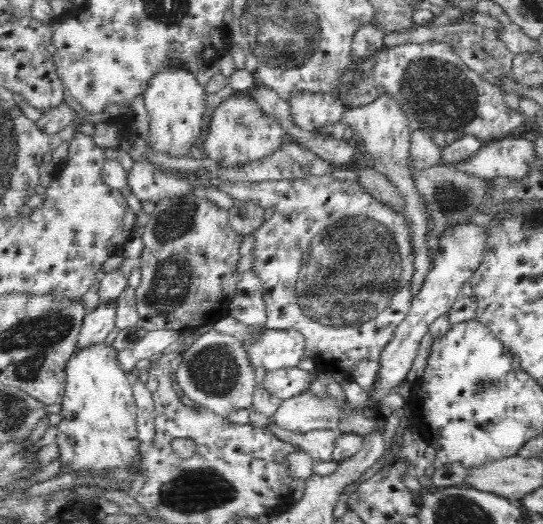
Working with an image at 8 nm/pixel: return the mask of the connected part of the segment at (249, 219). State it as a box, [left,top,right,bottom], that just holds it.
[228,198,265,235]

